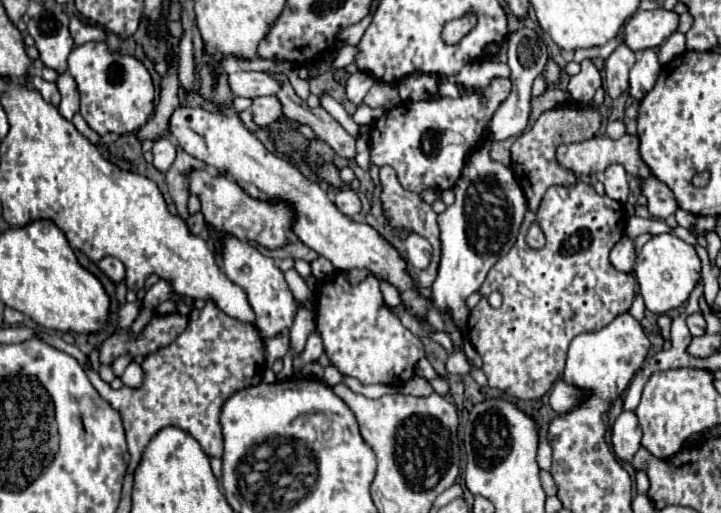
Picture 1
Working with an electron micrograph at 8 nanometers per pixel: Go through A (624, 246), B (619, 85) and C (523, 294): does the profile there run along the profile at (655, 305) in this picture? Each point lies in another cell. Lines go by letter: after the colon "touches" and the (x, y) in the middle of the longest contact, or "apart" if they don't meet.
A: touches (634, 262)
B: apart
C: touches (636, 280)

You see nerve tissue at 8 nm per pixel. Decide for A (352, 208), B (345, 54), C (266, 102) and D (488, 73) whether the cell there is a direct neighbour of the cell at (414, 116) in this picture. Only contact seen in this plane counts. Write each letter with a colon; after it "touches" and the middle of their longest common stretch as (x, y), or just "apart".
A: apart
B: apart
C: apart
D: touches (489, 84)

